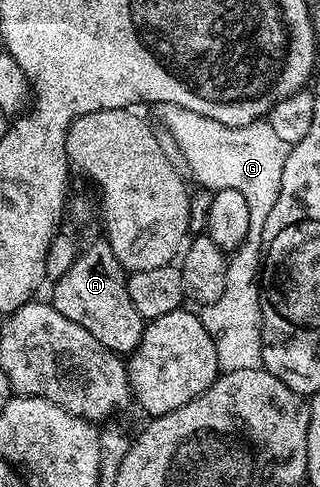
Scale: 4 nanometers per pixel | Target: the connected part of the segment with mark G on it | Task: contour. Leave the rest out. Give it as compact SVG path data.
M170 103L160 104L159 111L162 125L177 142L190 173L201 182L198 184L211 192L223 189L238 190L247 201L250 225L243 243L228 256L227 286L223 288L219 301L204 304L199 314L203 321L203 329L207 329L207 333L211 333L211 341L215 341L215 355L219 357L222 372L262 369L259 276L263 262L263 225L267 225L267 217L275 206L275 200L279 198L283 165L287 161L290 144L280 139L268 121L232 127L223 125L223 121L211 121L211 117L203 117L203 113L191 113L191 109L183 109Z

